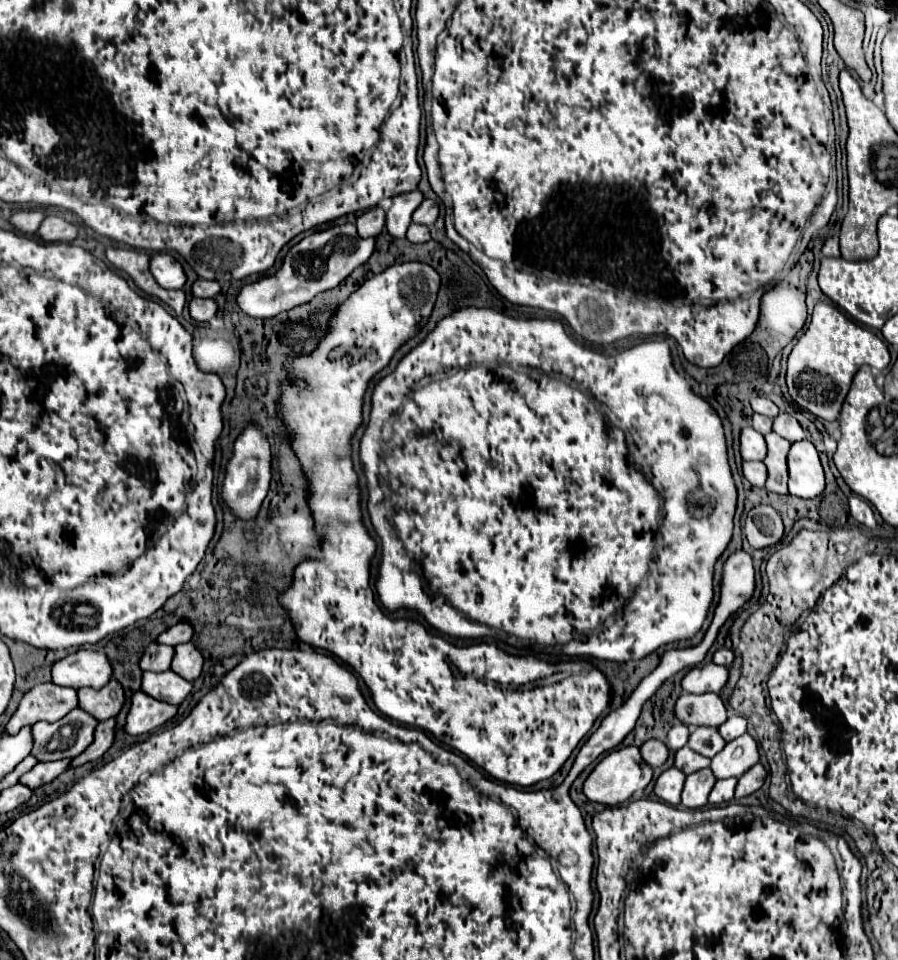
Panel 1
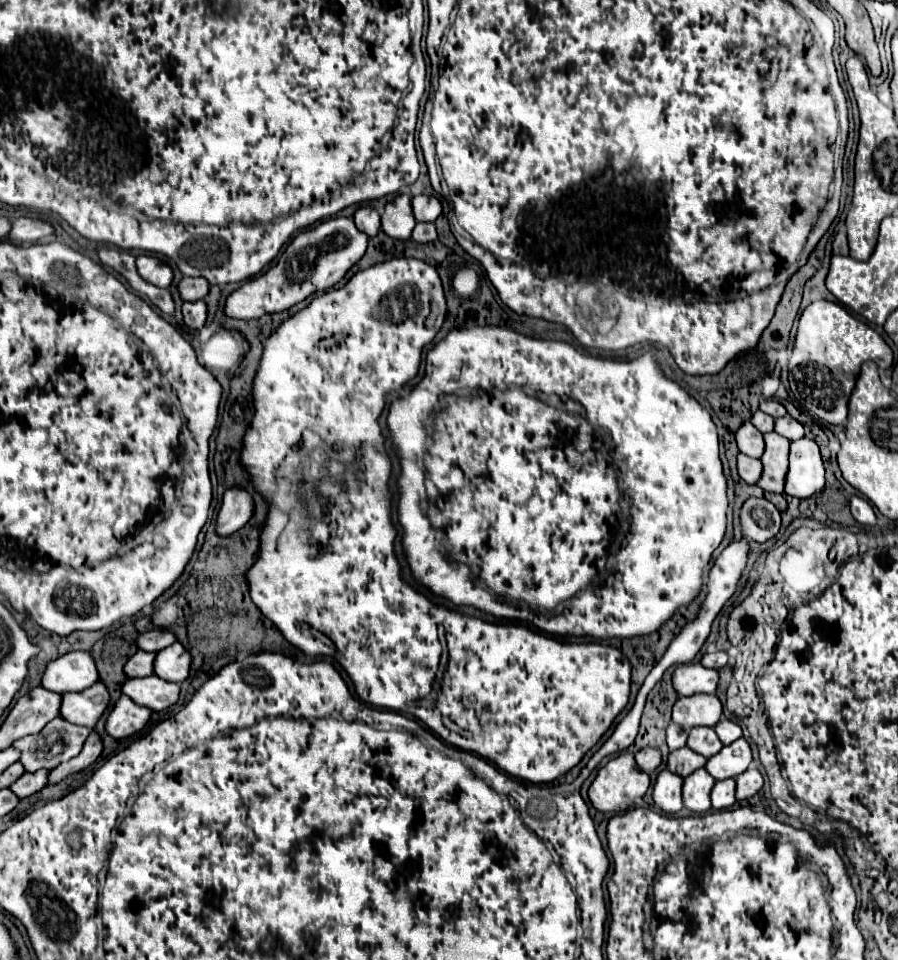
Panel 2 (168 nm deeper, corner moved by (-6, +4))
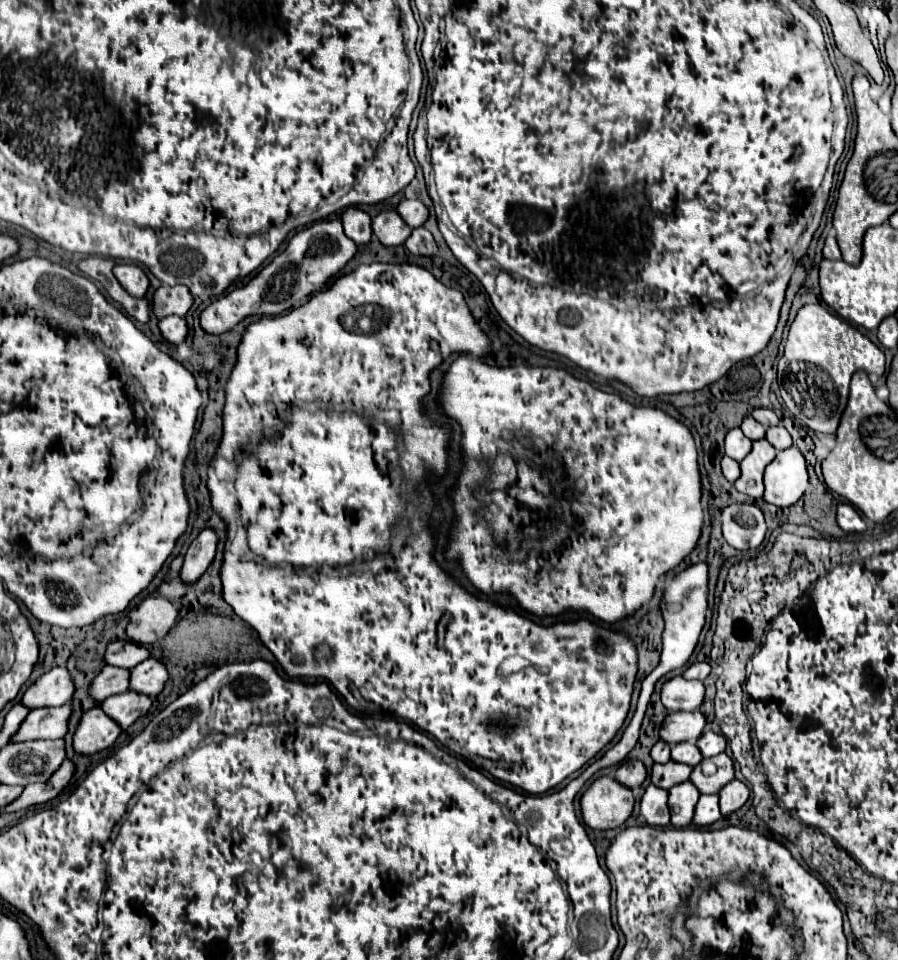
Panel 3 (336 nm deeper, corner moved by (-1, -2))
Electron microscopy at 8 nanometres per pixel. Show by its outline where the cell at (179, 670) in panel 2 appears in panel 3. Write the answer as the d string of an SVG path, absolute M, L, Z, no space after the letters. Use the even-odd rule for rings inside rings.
M148 658L146 662L140 662L138 666L132 668L130 688L140 694L148 694L148 696L156 698L162 692L162 688L166 686L168 678L170 678L170 674L168 674L166 664L158 658Z

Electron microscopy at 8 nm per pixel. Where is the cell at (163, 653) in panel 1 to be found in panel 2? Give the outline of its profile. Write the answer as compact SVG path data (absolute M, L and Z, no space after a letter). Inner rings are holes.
M139 650L127 660L127 664L123 666L123 672L127 678L151 676L153 674L153 660L155 660L155 654L147 654L147 652Z

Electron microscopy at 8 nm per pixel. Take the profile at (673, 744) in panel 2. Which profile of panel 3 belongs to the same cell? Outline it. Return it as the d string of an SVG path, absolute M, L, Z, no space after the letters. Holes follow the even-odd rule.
M658 740L658 742L654 744L650 756L652 756L654 762L662 762L662 764L666 764L666 762L670 760L670 746L668 746L664 740Z

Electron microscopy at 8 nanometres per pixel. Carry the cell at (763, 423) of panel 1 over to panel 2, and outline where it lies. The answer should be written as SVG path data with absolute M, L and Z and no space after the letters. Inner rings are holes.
M757 410L755 414L753 414L753 418L751 418L751 424L759 430L759 432L771 432L773 430L773 418L769 416L769 414L765 414L765 412L761 412L761 410Z

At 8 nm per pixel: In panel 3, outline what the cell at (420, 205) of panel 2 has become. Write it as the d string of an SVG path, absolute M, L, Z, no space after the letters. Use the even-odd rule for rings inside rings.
M402 200L396 210L406 220L406 224L412 226L412 228L422 226L428 220L428 214L430 214L428 208L420 200Z

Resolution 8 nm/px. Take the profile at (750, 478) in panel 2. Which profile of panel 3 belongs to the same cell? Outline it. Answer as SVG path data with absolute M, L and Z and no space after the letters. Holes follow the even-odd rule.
M724 456L722 458L722 472L724 472L724 476L726 476L728 482L738 480L738 476L740 476L740 462L736 462L730 456Z

